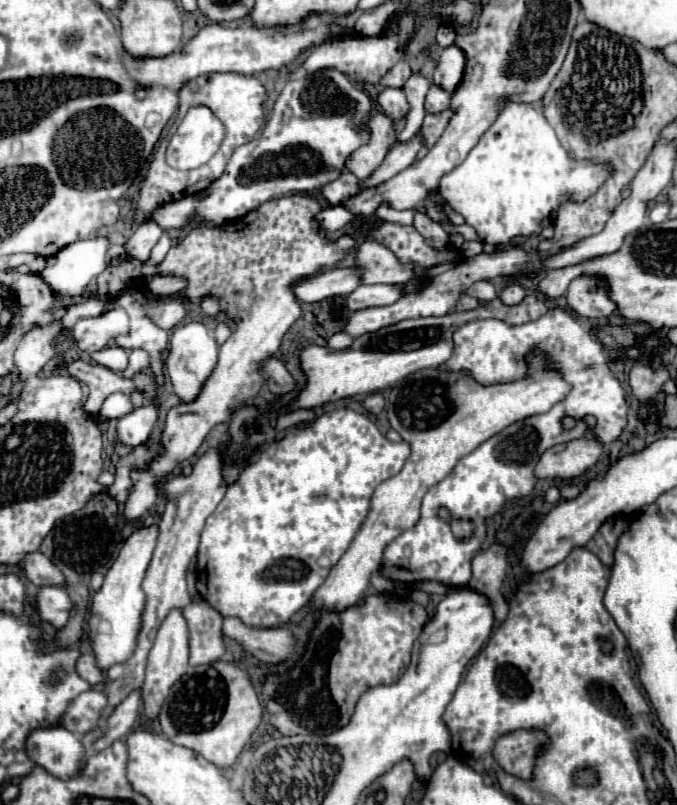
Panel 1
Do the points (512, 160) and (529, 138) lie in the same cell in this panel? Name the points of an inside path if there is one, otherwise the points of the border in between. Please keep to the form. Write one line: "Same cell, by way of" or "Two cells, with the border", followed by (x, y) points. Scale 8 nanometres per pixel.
Same cell, by way of (506, 155)

